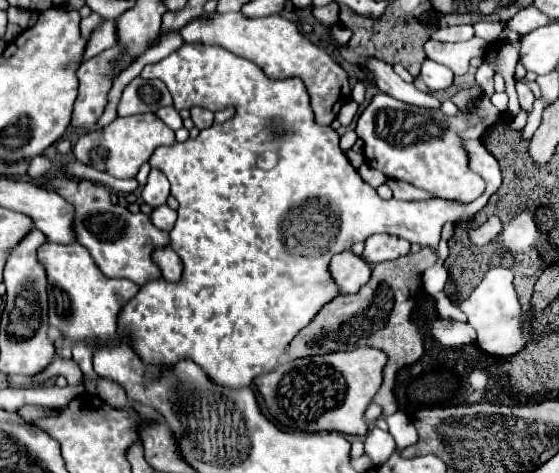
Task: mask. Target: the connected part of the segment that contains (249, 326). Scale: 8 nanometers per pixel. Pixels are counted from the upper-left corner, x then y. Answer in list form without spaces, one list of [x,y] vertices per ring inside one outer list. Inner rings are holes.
[[[185,43],[159,63],[145,65],[141,77],[161,79],[171,91],[177,109],[201,105],[213,112],[227,107],[234,107],[237,111],[231,121],[223,125],[215,123],[201,131],[197,139],[157,147],[149,159],[151,167],[167,175],[171,193],[179,201],[179,219],[171,231],[171,247],[173,251],[179,251],[185,265],[179,283],[169,283],[161,277],[143,285],[119,315],[121,331],[129,331],[135,351],[151,369],[147,373],[149,377],[157,375],[153,369],[161,363],[171,365],[179,359],[191,357],[223,387],[251,385],[257,375],[269,373],[277,367],[291,339],[313,321],[323,305],[339,295],[339,287],[329,273],[329,261],[335,253],[351,249],[353,243],[365,241],[373,233],[391,233],[409,243],[417,243],[421,248],[437,249],[443,223],[455,223],[459,217],[475,215],[501,185],[497,159],[487,153],[481,140],[470,139],[464,141],[470,169],[487,181],[487,189],[479,199],[467,205],[441,199],[385,201],[349,163],[339,147],[337,131],[315,123],[309,93],[299,77],[271,79],[257,65],[223,47]],[[261,155],[275,155],[275,165],[261,167]]]

